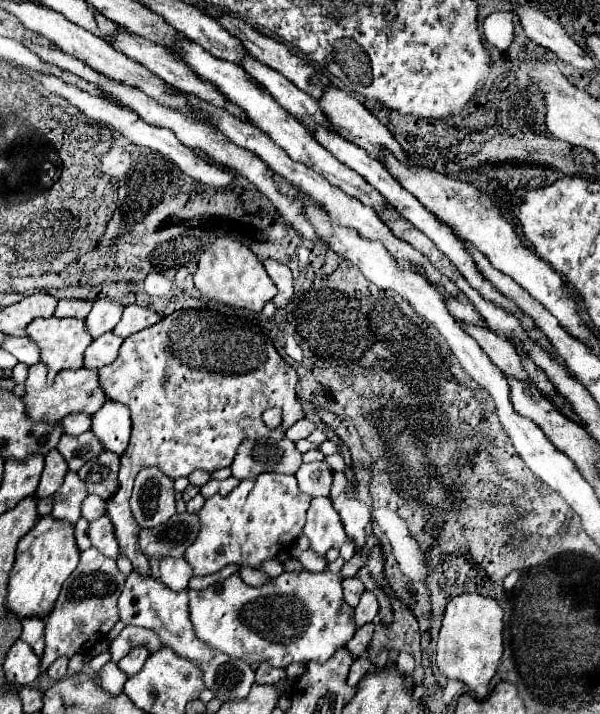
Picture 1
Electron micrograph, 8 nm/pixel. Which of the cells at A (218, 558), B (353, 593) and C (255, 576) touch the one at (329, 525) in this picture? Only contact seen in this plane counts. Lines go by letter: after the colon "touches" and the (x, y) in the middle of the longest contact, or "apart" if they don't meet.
A: touches (306, 515)
B: apart
C: apart

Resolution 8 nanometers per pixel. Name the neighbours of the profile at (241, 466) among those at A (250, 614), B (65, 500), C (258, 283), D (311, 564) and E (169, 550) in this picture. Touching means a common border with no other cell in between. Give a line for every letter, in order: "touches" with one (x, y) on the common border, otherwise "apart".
A: apart
B: apart
C: apart
D: apart
E: apart

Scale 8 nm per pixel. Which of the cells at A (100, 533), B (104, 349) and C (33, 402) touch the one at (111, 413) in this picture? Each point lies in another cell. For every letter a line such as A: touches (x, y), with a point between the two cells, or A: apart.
A: apart
B: apart
C: touches (100, 408)

